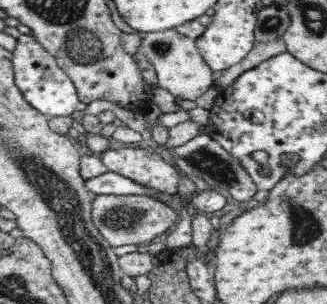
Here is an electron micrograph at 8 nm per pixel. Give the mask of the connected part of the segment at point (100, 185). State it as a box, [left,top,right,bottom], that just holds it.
[83,171,150,196]

